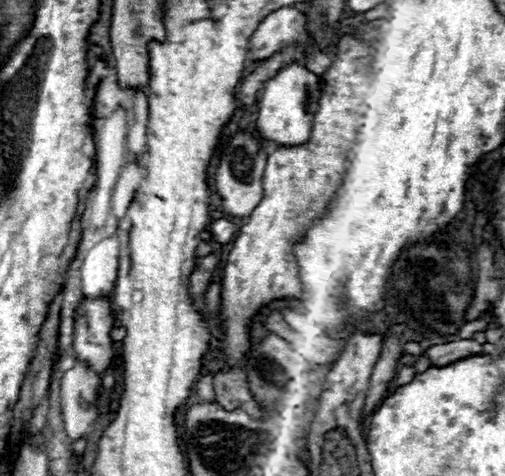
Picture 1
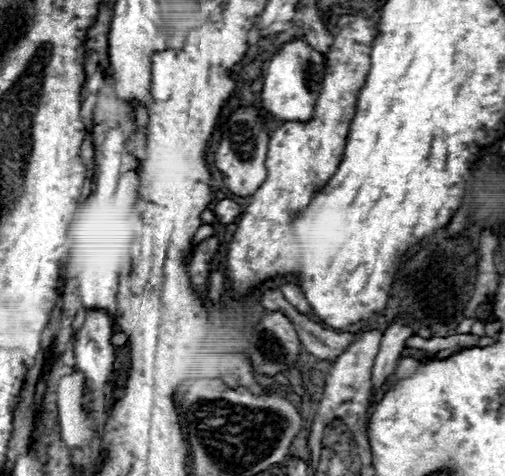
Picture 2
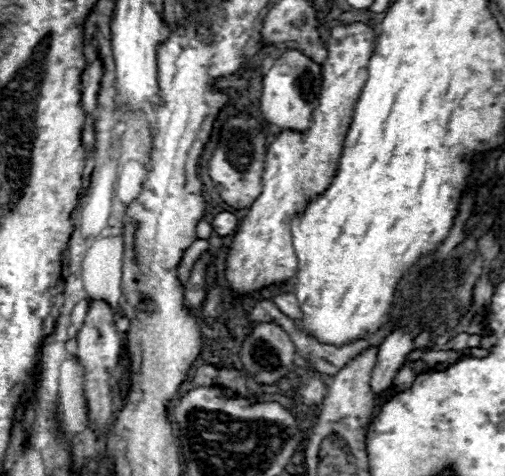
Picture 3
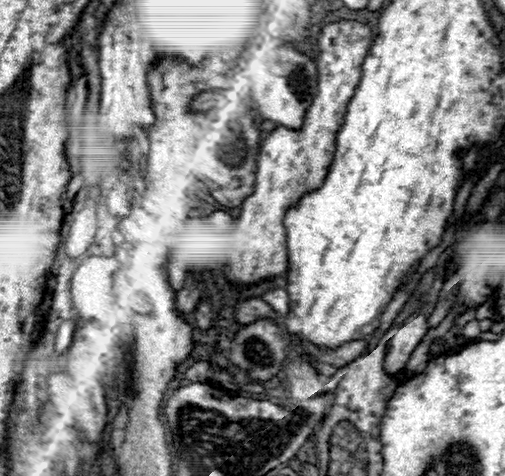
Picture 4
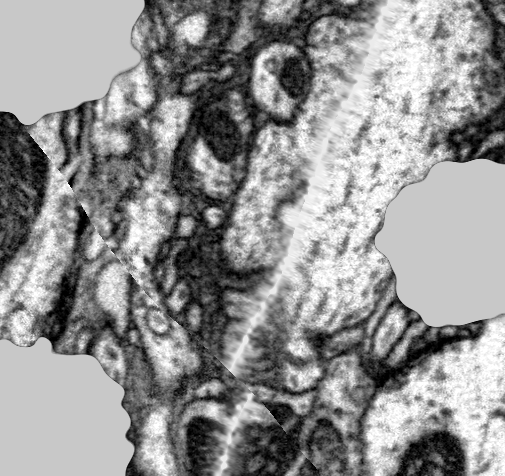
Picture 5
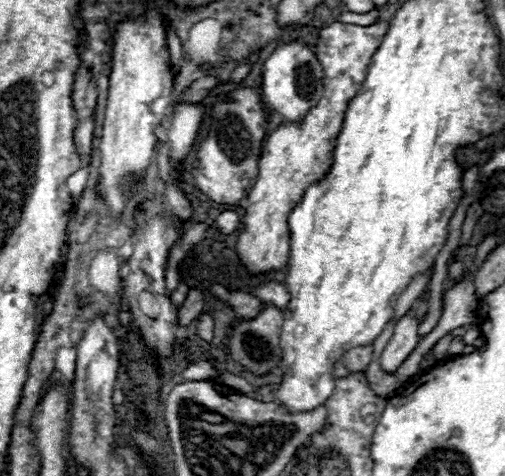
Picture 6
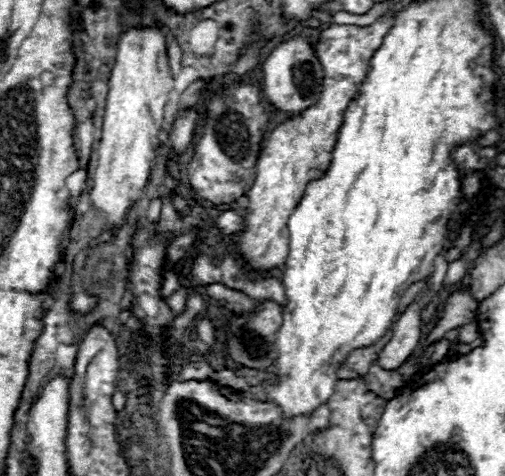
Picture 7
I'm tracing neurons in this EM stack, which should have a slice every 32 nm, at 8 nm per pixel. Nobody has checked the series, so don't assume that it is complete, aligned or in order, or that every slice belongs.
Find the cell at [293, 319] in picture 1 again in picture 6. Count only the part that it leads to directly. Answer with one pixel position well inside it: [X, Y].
[274, 293]

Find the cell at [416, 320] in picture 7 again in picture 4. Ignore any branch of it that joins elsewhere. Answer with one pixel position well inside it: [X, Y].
[411, 331]

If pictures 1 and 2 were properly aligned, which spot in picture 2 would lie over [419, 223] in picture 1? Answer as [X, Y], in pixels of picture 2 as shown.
[420, 217]

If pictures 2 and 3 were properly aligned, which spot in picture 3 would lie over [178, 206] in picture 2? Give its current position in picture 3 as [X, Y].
[175, 219]

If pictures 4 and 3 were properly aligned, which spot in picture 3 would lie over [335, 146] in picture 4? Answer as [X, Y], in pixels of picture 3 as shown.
[340, 146]

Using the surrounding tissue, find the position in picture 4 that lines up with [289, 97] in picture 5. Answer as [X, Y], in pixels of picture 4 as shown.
[296, 102]

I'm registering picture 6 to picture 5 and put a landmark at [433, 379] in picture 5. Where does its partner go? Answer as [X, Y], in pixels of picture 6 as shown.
[441, 396]

